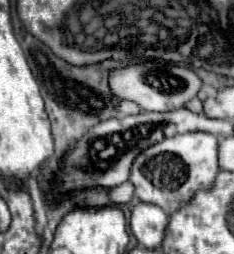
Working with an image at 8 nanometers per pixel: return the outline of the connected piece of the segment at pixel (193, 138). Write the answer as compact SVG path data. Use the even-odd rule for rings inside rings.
M189 132L163 138L157 142L157 146L141 150L141 154L137 154L133 160L129 182L135 186L135 196L141 202L157 204L167 214L173 214L179 206L189 202L197 190L209 188L217 172L217 136L205 132Z

